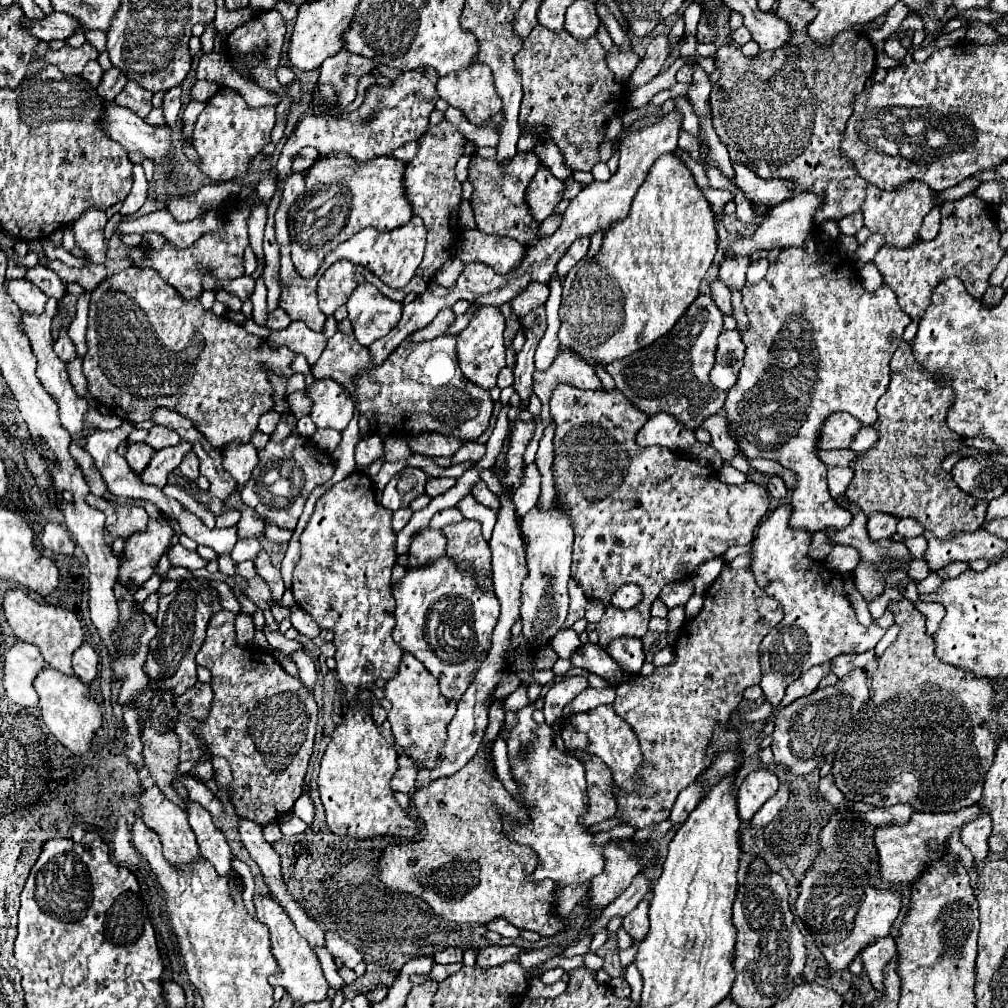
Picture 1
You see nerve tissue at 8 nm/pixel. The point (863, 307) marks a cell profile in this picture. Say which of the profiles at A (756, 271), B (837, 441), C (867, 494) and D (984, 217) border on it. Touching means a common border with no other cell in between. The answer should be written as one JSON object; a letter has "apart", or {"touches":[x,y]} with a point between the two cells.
{"A":{"touches":[762,279]},"B":{"touches":[834,413]},"C":{"touches":[888,384]},"D":{"touches":[898,301]}}

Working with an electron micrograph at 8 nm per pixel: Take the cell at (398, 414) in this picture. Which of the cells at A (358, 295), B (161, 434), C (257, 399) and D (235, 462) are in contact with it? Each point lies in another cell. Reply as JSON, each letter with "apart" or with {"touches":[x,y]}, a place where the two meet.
{"A":{"touches":[358,341]},"B":"apart","C":"apart","D":"apart"}

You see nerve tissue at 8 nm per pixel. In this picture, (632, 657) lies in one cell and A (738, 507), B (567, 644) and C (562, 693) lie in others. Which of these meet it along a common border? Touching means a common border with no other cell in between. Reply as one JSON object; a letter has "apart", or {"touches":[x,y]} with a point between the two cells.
{"A":{"touches":[622,637]},"B":"apart","C":"apart"}

